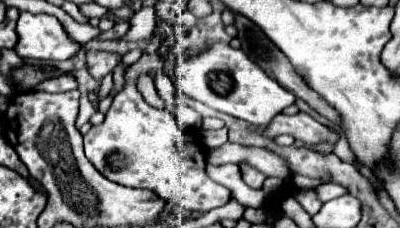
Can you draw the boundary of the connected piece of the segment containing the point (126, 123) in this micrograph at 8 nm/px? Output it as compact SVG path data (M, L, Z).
M159 22L155 32L161 34L159 50L153 54L143 54L135 64L127 66L125 86L121 92L115 94L103 124L93 126L85 134L85 154L91 164L111 182L125 184L129 188L147 188L175 206L183 206L197 212L209 212L217 206L227 204L231 194L225 186L213 182L207 176L207 150L203 142L199 150L197 138L189 132L183 134L177 118L169 110L149 106L137 88L137 78L141 74L149 74L151 78L155 78L163 70L165 58L175 46L181 28L173 22Z

